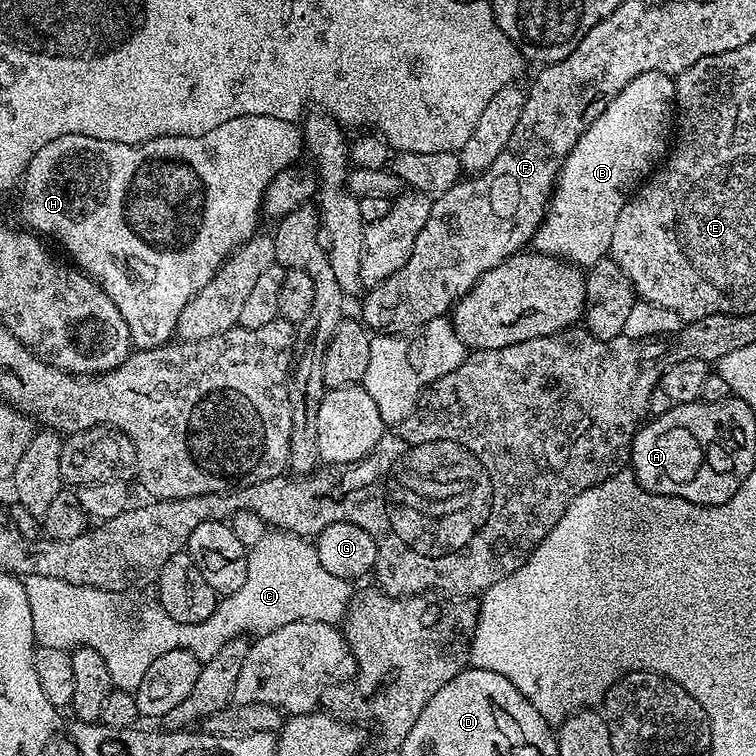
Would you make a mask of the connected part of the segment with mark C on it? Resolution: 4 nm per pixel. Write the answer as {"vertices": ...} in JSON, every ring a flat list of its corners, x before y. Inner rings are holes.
{"vertices":[[268,530,257,543,248,548,248,561,246,562,246,582,242,582,242,590,233,596,225,596,217,603,214,614,206,618,206,622,174,622,170,614,160,607,159,603,144,604,136,612,136,624,128,617,124,609,123,592,107,592,97,588,87,588,81,584,67,584,58,578,38,578,37,576,23,577,26,598,30,598,30,614,34,618,34,634,36,644,42,648,62,648,75,650,89,648,98,650,110,670,113,685,121,692,132,692,142,682,142,674,150,670,150,662,154,658,162,658,170,650,190,650,190,654,197,656,202,662,214,658,222,646,231,640,241,638,255,638,265,636,278,626,286,626,290,622,313,620,333,626,339,625,342,606,349,604,336,604,336,612,328,612,328,604,320,604,320,596,312,596,312,572,324,572,322,562,318,562,315,543,309,542,303,536,296,536,293,532,283,530]]}

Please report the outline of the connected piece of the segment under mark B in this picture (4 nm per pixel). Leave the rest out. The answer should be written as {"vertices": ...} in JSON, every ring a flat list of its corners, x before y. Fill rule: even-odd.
{"vertices":[[661,72,638,74,598,118,590,125,590,130,578,138,574,150,565,158,556,177,556,186,534,237,534,248,546,256,559,256,570,264,590,266,612,251,614,222,622,214,622,206,629,196,656,171,658,165,670,151,670,141,674,136,674,105,676,102,676,81]]}

